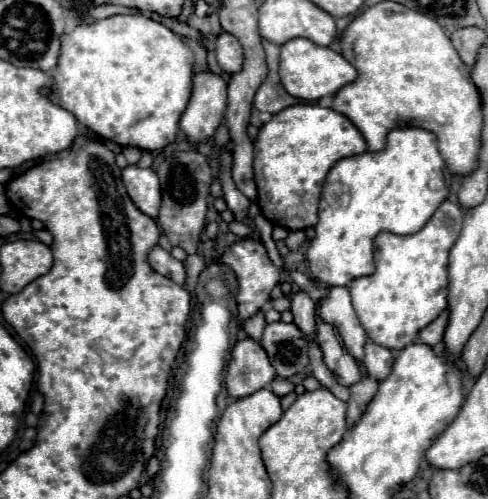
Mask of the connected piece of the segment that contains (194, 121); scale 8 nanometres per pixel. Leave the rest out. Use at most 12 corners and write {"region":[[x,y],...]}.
{"region":[[194,73],[180,129],[198,143],[224,121],[226,81]]}

